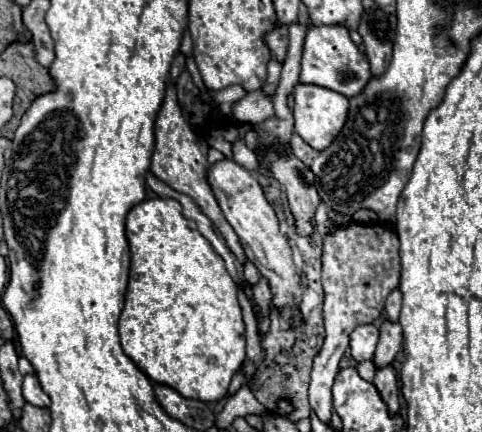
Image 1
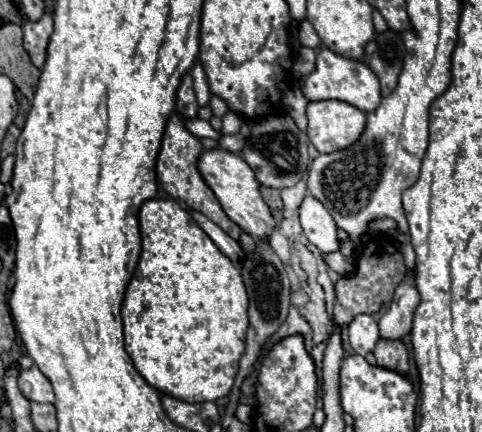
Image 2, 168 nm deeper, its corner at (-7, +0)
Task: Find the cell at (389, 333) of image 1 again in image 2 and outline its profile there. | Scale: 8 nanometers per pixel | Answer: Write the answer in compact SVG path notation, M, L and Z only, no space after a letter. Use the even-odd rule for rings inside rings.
M408 271L406 279L402 279L402 283L396 287L388 311L378 321L380 335L384 339L402 339L404 335L408 335L412 329L412 319L418 303L420 293L414 283L414 271Z

